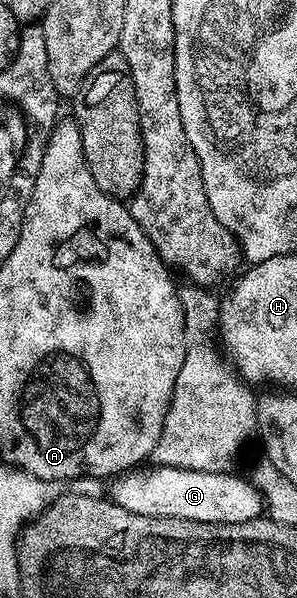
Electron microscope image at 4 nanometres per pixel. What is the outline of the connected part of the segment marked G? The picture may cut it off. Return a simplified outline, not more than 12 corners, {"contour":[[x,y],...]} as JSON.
{"contour":[[135,467],[113,478],[124,511],[200,523],[263,516],[230,471]]}

